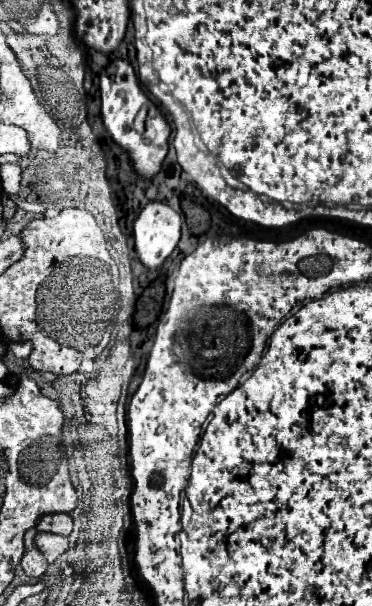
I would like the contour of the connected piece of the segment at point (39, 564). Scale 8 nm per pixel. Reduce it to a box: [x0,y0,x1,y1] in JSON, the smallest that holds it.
[20,528,48,578]

